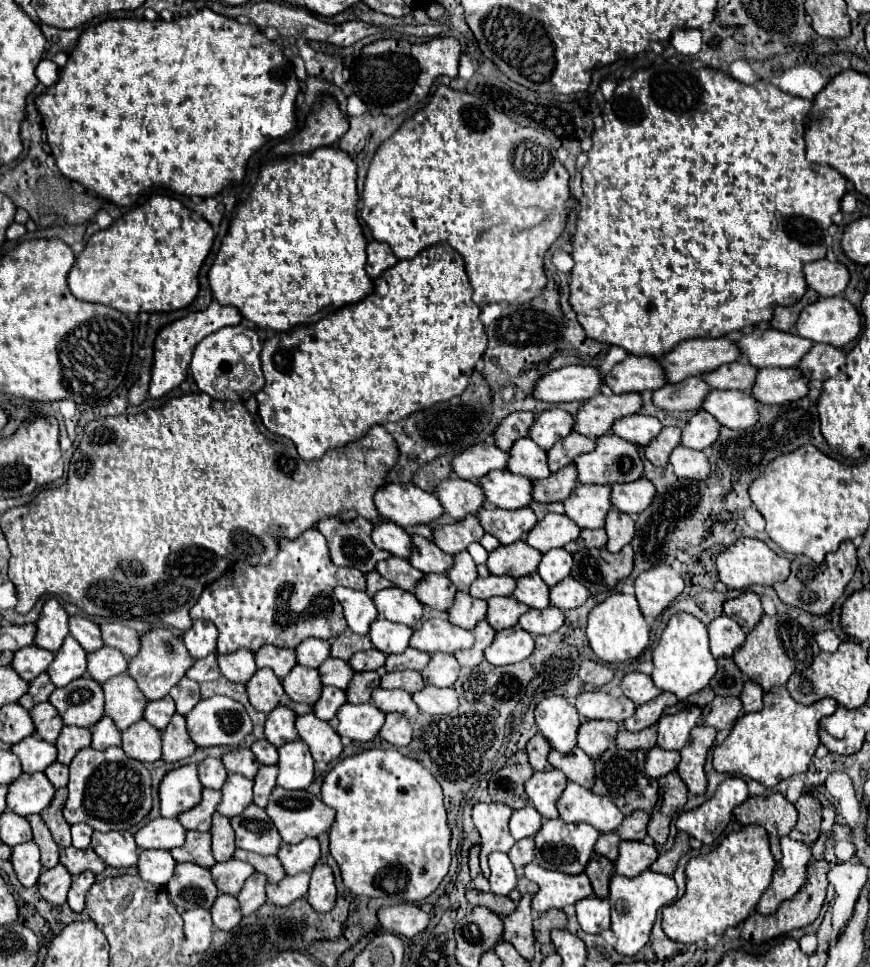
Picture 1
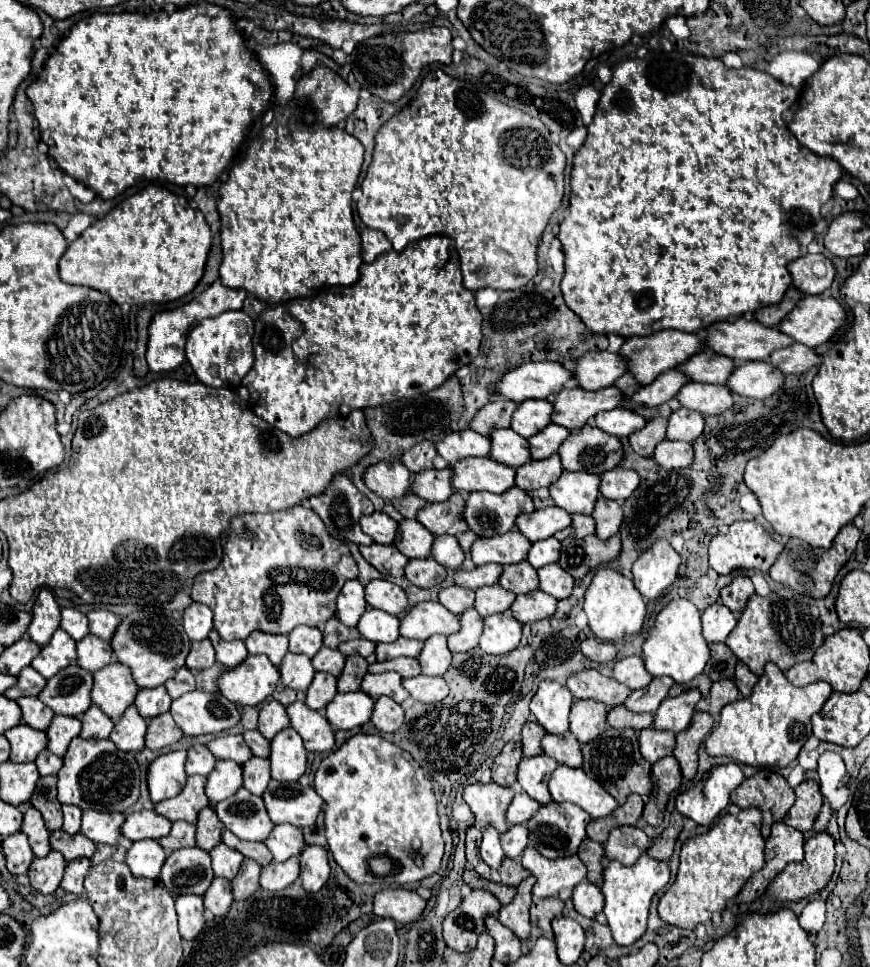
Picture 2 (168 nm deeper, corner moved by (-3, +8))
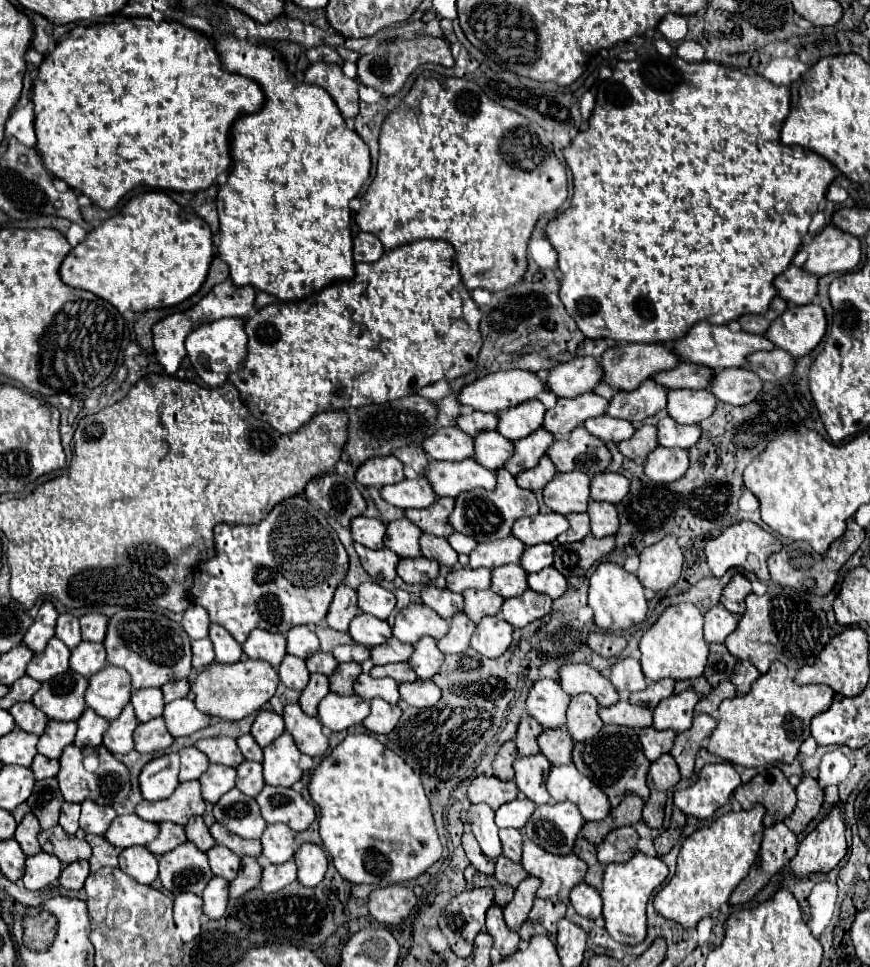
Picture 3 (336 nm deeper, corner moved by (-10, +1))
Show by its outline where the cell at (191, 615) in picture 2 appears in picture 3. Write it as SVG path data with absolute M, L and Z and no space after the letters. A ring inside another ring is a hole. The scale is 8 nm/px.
M190 605L182 615L182 627L190 639L208 637L208 625L210 625L210 619L208 619L204 607Z

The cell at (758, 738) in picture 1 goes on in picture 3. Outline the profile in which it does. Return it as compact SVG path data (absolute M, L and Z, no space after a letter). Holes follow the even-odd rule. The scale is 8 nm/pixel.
M774 661L768 669L768 673L760 675L752 689L746 695L736 695L734 699L724 699L718 707L720 717L718 725L710 735L708 751L712 755L718 755L734 765L742 767L762 767L768 763L792 763L798 755L798 747L806 737L810 737L810 719L818 713L824 713L834 699L834 691L826 685L796 685L790 677L786 667L780 661Z

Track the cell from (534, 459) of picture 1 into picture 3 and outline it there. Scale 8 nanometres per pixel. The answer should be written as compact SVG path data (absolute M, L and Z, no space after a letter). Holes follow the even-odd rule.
M482 431L474 439L474 459L486 469L496 471L504 467L512 451L512 441L502 437L498 431Z

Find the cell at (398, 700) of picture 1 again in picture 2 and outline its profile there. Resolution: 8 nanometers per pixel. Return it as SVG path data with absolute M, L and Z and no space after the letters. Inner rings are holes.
M383 672L383 674L367 674L363 678L361 690L367 692L371 698L389 696L395 702L405 702L409 698L409 692L403 688L401 676L397 672Z

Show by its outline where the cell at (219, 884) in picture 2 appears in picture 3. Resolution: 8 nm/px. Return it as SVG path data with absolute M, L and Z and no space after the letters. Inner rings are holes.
M212 877L202 893L202 911L204 915L208 915L210 919L220 919L226 911L228 905L228 891L226 891L226 879L222 877Z

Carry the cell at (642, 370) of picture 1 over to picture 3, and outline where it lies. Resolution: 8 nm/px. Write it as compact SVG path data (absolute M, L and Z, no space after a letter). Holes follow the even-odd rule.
M576 357L560 363L552 367L544 379L548 391L556 397L578 397L582 393L590 393L600 381L602 369L594 357Z

